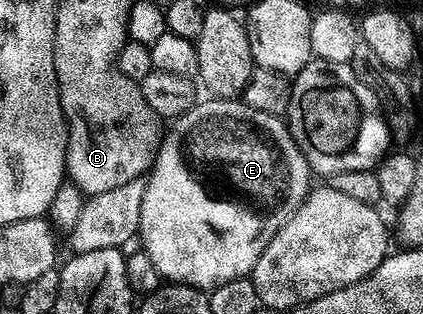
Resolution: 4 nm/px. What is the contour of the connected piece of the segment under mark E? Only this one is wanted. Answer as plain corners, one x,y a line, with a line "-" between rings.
212,97
207,101
211,102
196,101
194,108
174,119
170,123
171,130
169,126
164,133
159,143
159,154
146,175
147,187
145,188
145,200
141,200
141,224
137,237
141,243
141,249
149,256
149,260
153,260
160,279
189,284
198,290
210,292
221,284
229,284
229,280
246,278
250,275
261,252
265,252
269,240
273,240
275,233
288,222
292,212
301,205
312,189
313,171
283,118
269,116
269,112
257,112
257,108
249,108
249,104
233,98

